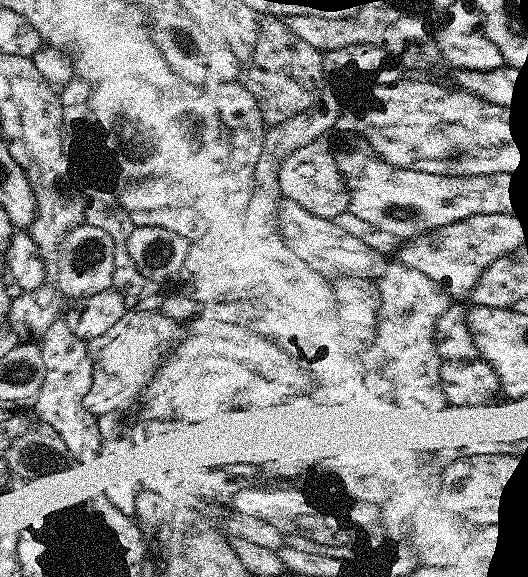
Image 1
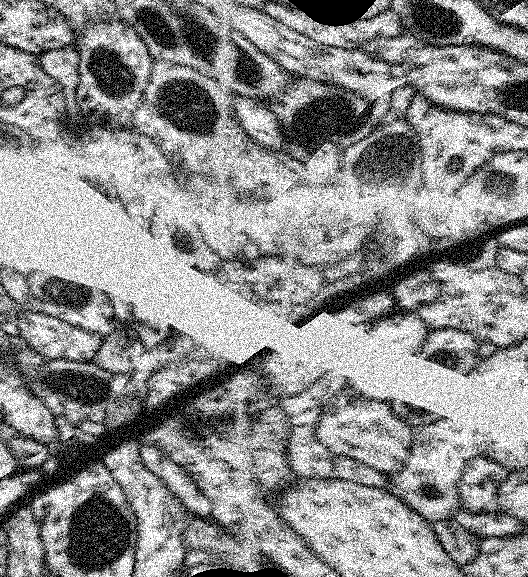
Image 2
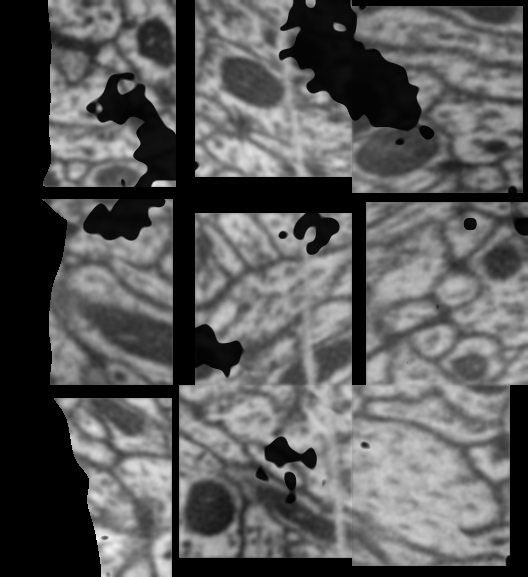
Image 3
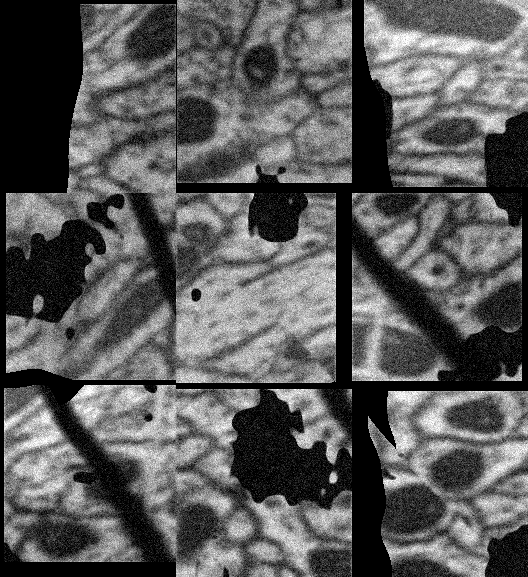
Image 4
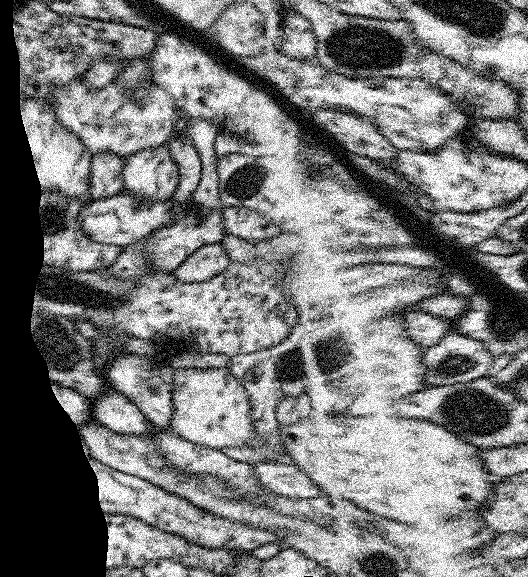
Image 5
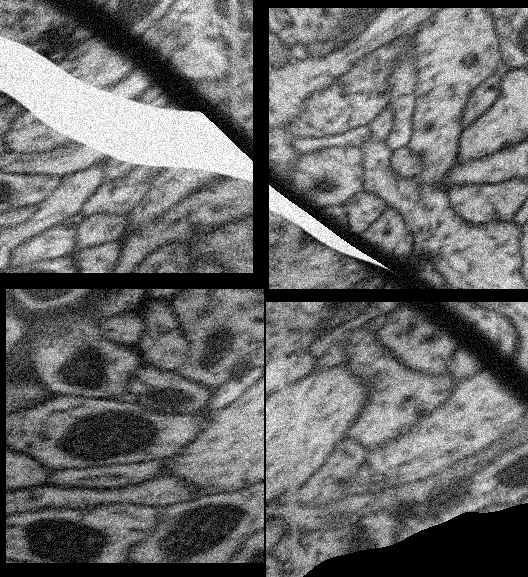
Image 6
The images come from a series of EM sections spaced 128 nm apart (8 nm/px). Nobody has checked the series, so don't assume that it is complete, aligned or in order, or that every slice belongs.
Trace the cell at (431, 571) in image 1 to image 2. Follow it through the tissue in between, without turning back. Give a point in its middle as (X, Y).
(493, 524)

